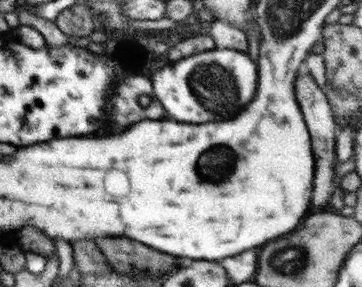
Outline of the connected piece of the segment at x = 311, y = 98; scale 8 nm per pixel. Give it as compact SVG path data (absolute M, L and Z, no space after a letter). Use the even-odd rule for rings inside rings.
M303 69L299 71L296 78L296 100L300 100L299 108L304 108L304 120L308 120L308 132L312 132L311 148L316 148L316 192L312 192L312 204L316 204L317 209L328 208L329 198L333 191L334 168L335 168L335 133L334 117L331 106L310 75Z

